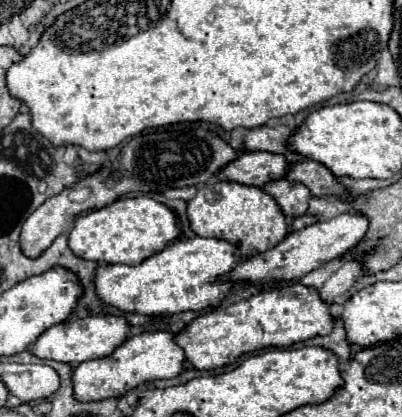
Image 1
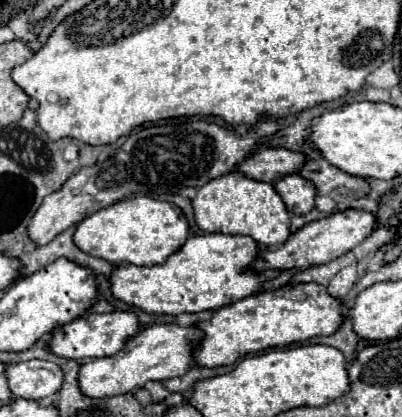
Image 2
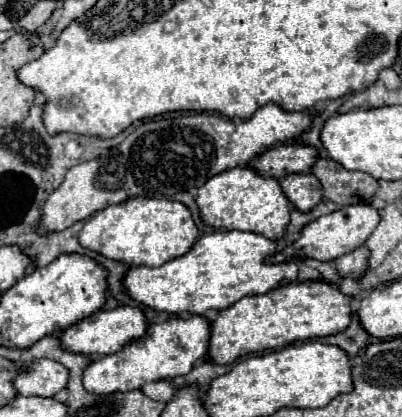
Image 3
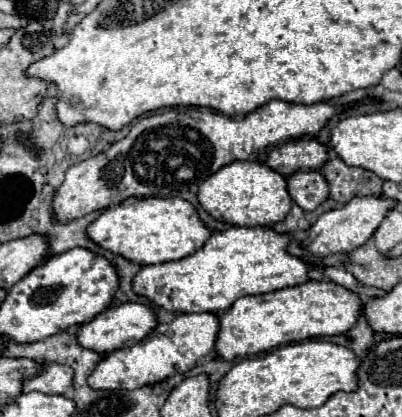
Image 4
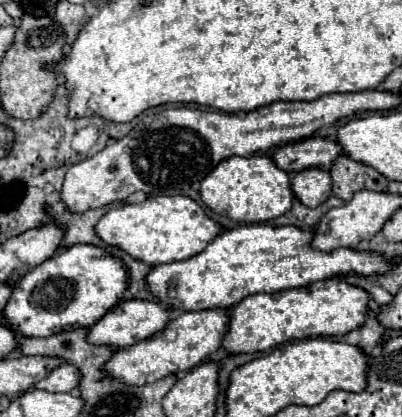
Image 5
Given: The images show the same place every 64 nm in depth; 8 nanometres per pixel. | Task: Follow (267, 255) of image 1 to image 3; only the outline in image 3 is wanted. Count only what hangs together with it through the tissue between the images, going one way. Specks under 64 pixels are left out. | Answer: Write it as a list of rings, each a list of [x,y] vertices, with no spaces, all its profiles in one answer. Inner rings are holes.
[[[360,202],[360,204],[344,206],[344,208],[336,210],[336,212],[320,216],[312,224],[304,226],[302,236],[292,246],[288,246],[286,250],[278,252],[274,258],[268,258],[268,262],[284,262],[284,260],[292,258],[294,254],[298,254],[298,256],[312,256],[316,260],[340,258],[340,256],[356,250],[358,246],[362,246],[368,240],[368,236],[374,232],[374,228],[378,226],[378,222],[380,222],[380,214],[378,214],[378,208],[374,208],[374,204]]]

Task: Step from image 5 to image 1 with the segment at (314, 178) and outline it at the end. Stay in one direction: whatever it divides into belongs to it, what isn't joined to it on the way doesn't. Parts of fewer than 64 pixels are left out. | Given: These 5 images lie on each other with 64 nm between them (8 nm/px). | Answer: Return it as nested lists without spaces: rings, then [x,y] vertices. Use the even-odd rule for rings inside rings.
[[[280,178],[280,180],[268,182],[264,186],[264,190],[278,200],[278,204],[280,204],[280,208],[282,208],[282,212],[286,216],[302,216],[302,214],[306,214],[312,192],[304,184]]]

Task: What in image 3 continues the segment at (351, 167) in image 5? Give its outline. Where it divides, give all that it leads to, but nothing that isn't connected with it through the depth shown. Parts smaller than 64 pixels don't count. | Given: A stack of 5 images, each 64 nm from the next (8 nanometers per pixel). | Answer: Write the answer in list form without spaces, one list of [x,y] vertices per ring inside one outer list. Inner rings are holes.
[[[320,158],[310,172],[322,182],[326,198],[340,206],[366,202],[378,190],[378,180],[374,176],[358,170],[346,170],[332,158]]]

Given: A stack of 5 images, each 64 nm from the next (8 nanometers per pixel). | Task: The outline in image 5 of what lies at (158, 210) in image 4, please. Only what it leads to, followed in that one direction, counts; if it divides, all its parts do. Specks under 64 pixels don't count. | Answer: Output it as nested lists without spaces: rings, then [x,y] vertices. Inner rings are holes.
[[[152,196],[140,204],[126,204],[112,208],[96,226],[98,236],[110,244],[126,250],[134,258],[158,266],[178,262],[202,252],[224,228],[206,216],[204,208],[188,196]]]

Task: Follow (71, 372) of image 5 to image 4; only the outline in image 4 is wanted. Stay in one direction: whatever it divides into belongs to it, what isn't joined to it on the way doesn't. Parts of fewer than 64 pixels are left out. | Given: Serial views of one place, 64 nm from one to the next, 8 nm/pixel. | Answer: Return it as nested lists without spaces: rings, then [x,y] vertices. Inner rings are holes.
[[[48,362],[44,364],[42,374],[24,380],[24,390],[22,392],[44,392],[44,394],[64,394],[74,380],[74,370],[64,364]]]

